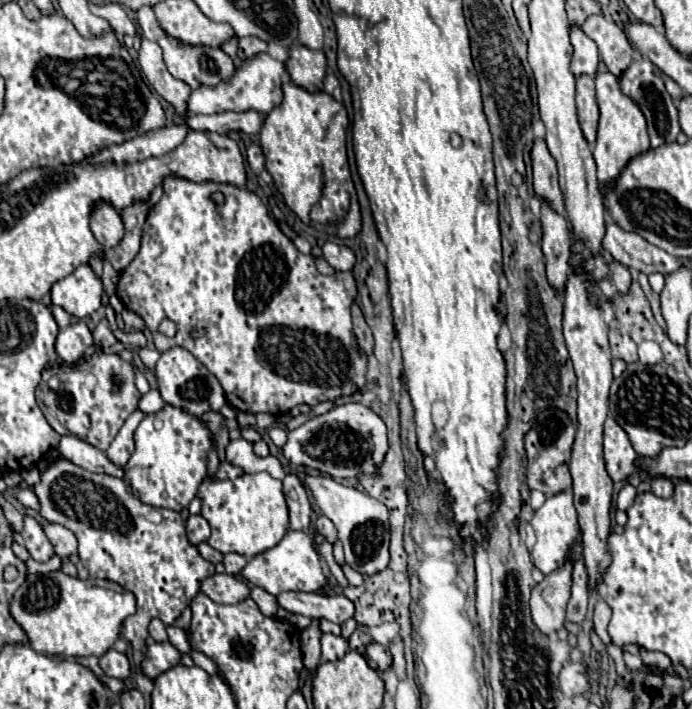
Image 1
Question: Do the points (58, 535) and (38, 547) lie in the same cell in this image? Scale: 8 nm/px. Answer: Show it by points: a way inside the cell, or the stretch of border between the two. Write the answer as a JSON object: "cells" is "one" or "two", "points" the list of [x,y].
{"cells":"two","points":[[36,519],[41,524],[44,534],[52,543],[52,546],[55,550],[55,554]]}

